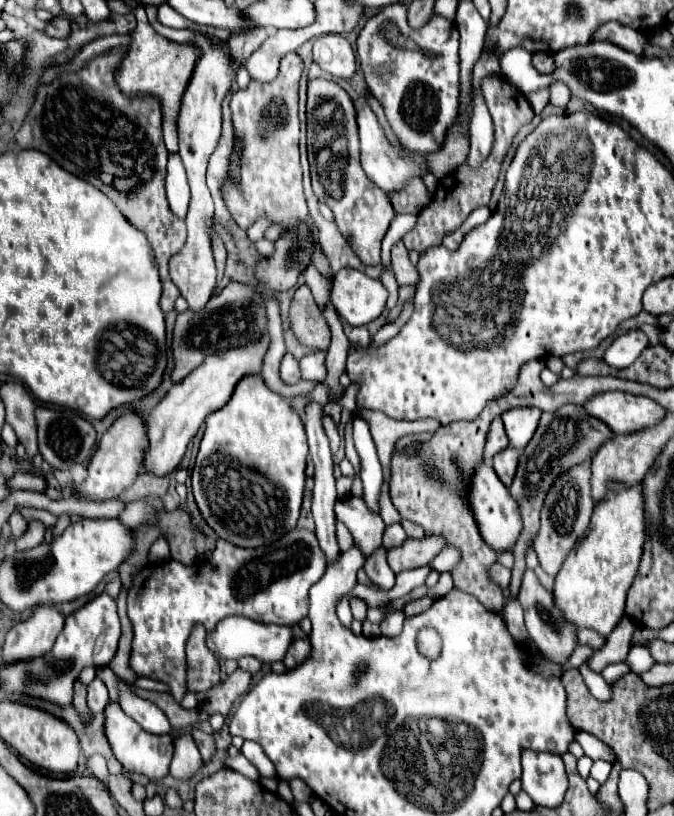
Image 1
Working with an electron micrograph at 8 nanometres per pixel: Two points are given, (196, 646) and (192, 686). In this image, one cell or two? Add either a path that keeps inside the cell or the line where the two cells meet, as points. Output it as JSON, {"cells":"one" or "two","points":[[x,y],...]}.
{"cells":"one","points":[[197,666]]}

